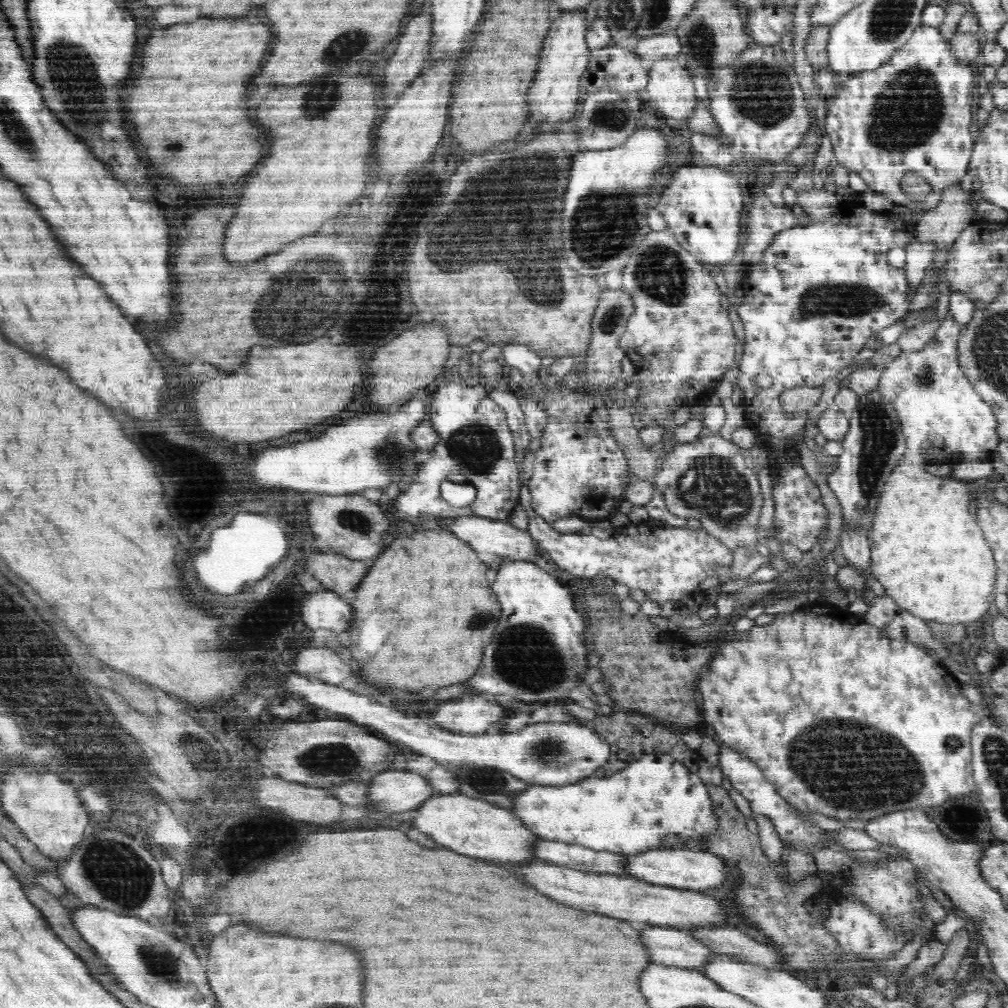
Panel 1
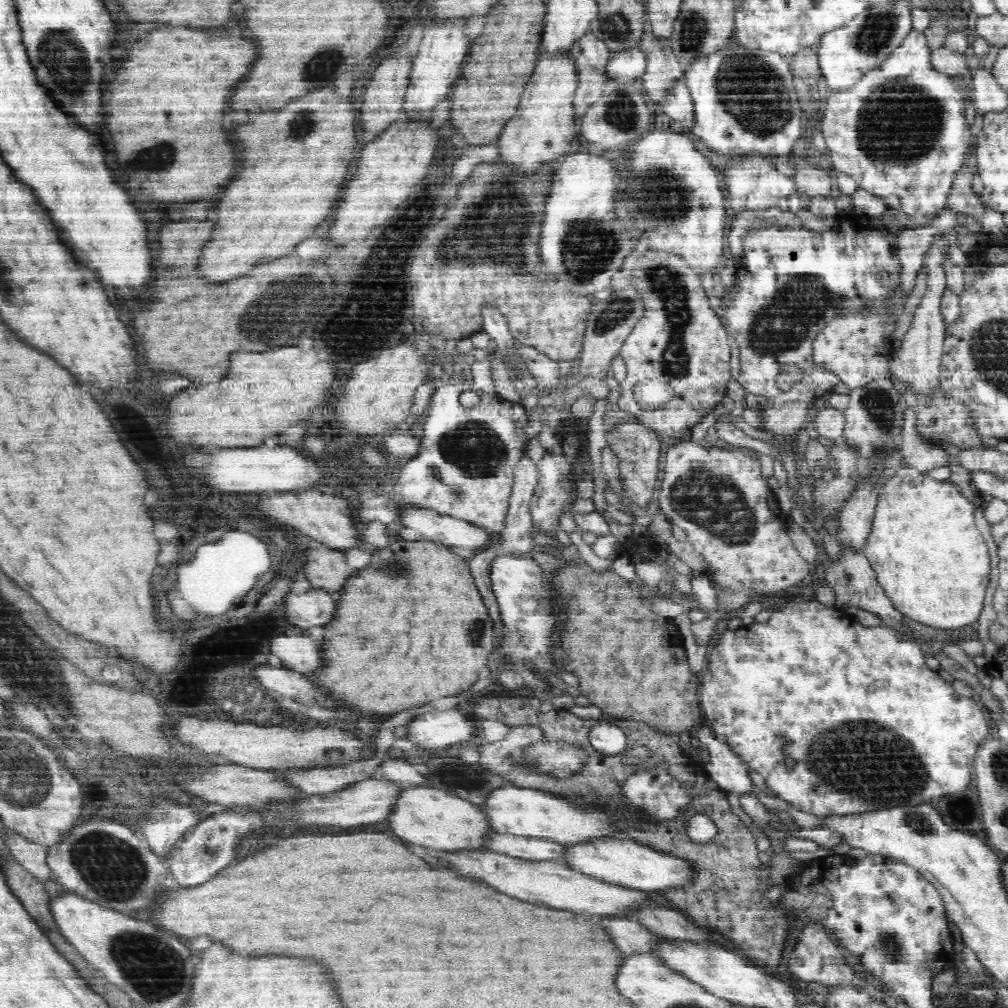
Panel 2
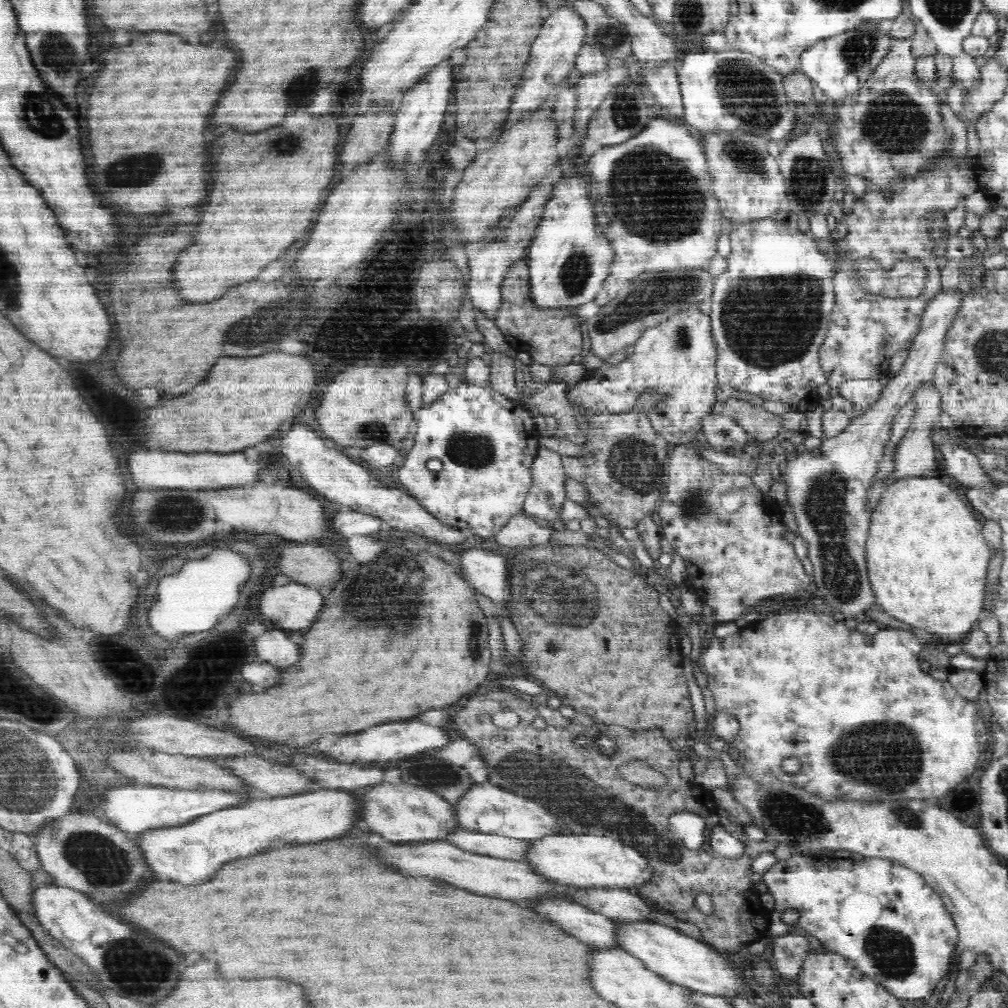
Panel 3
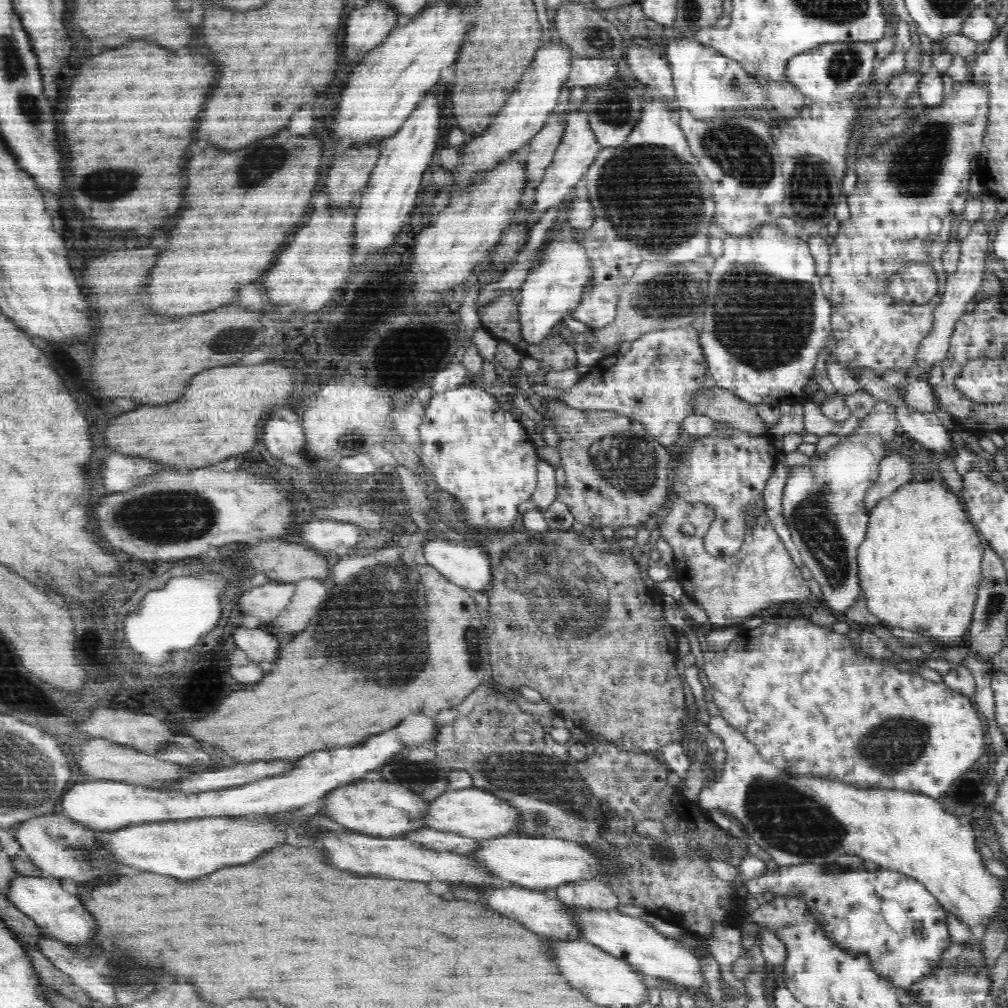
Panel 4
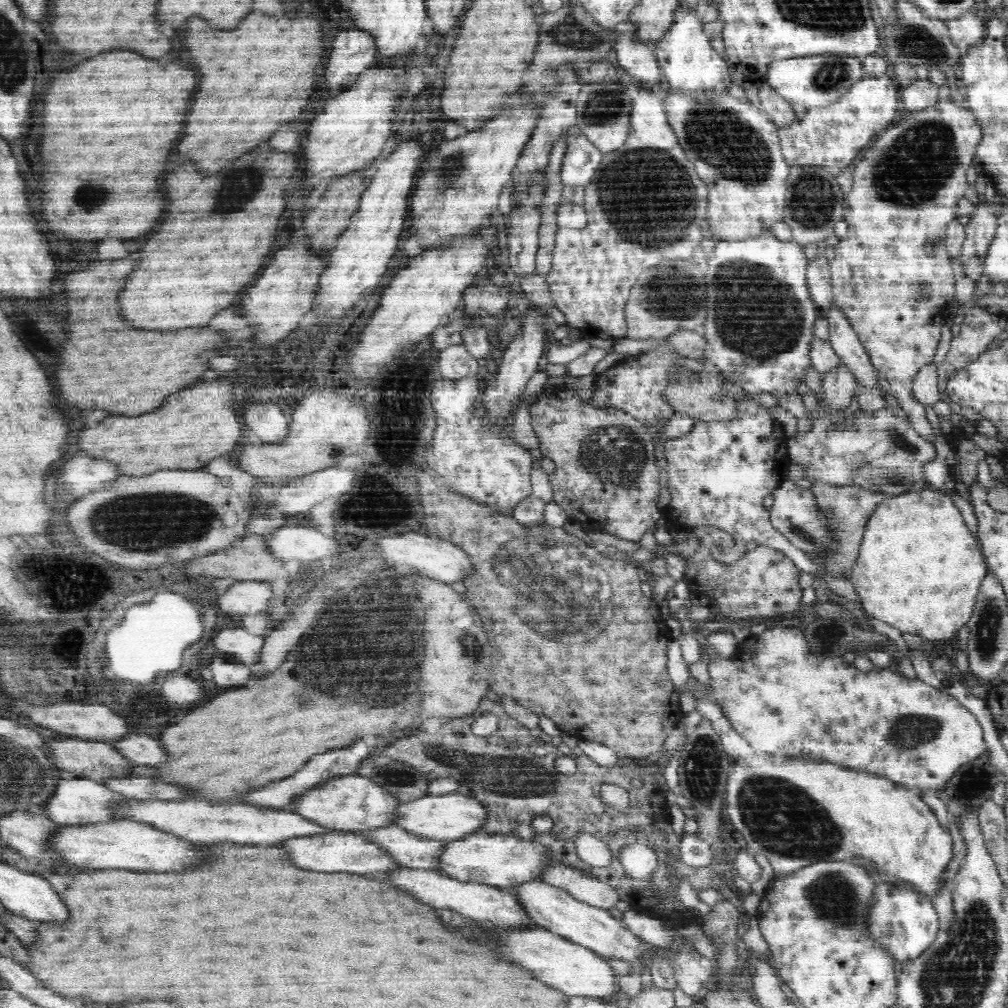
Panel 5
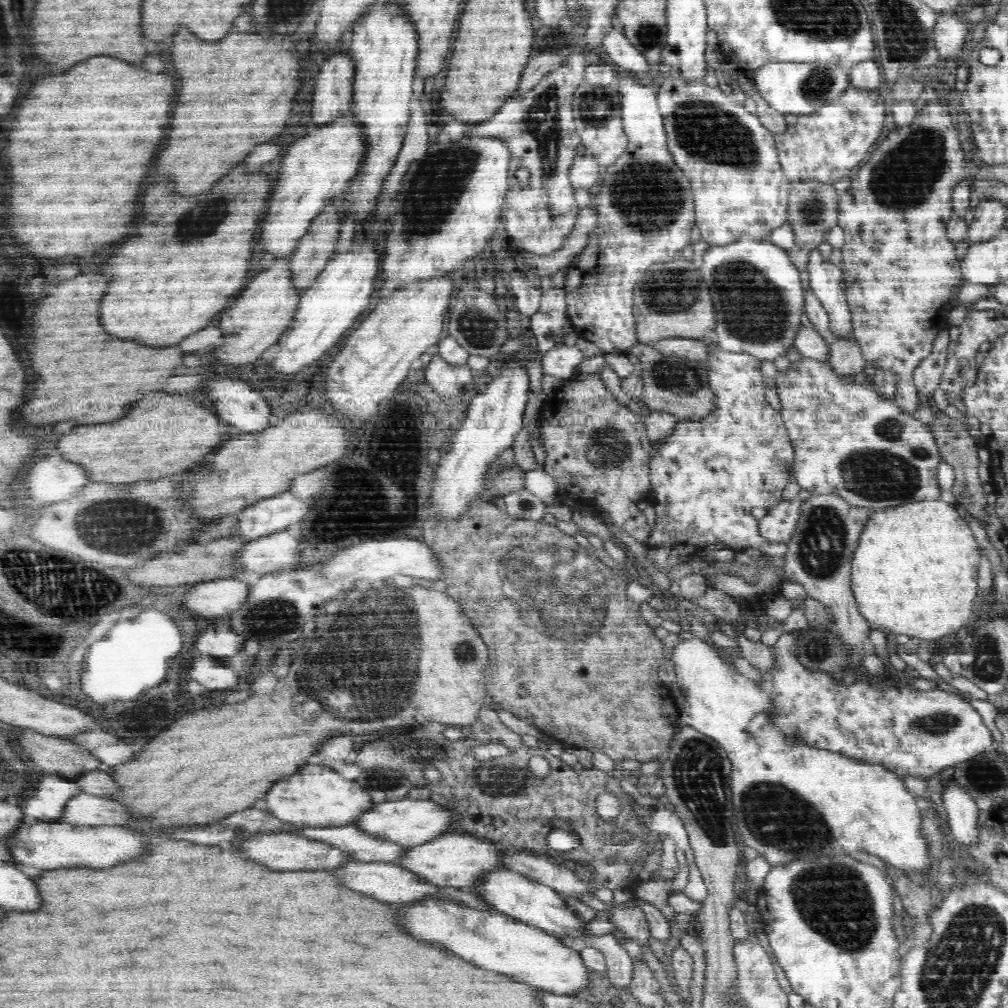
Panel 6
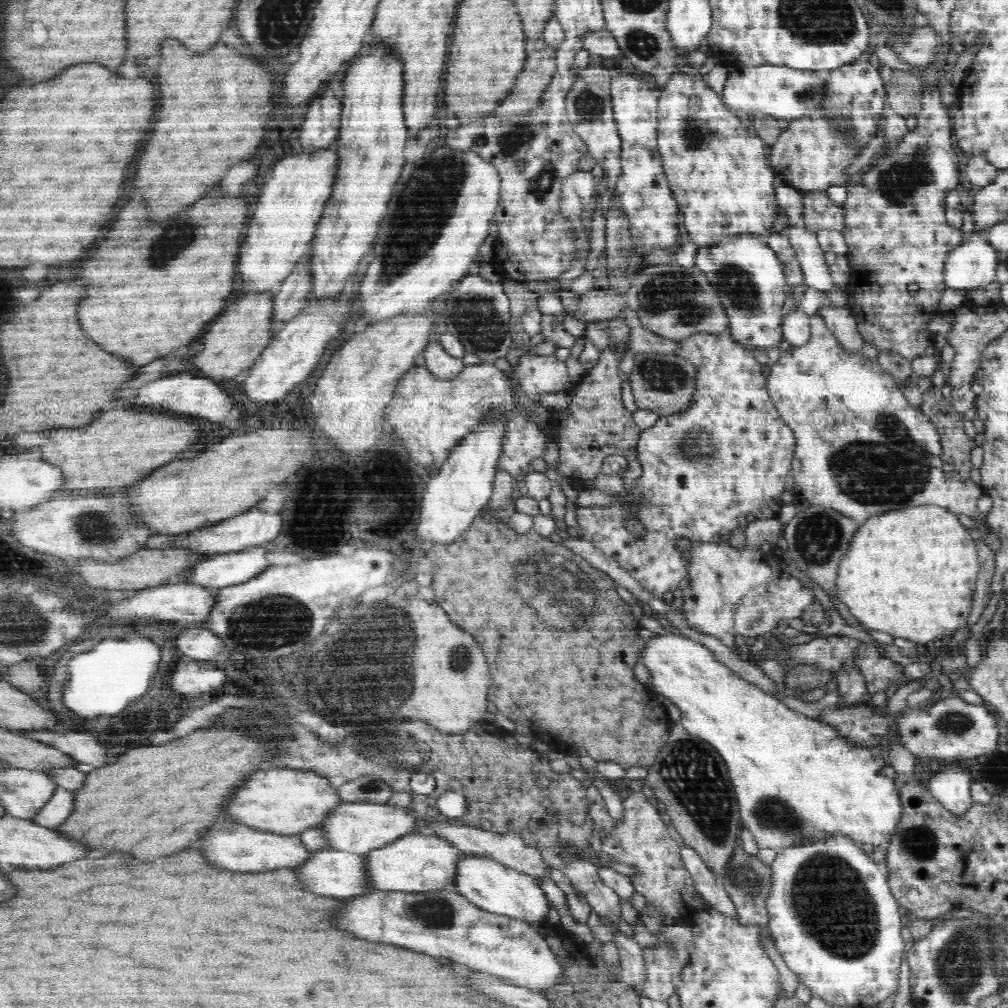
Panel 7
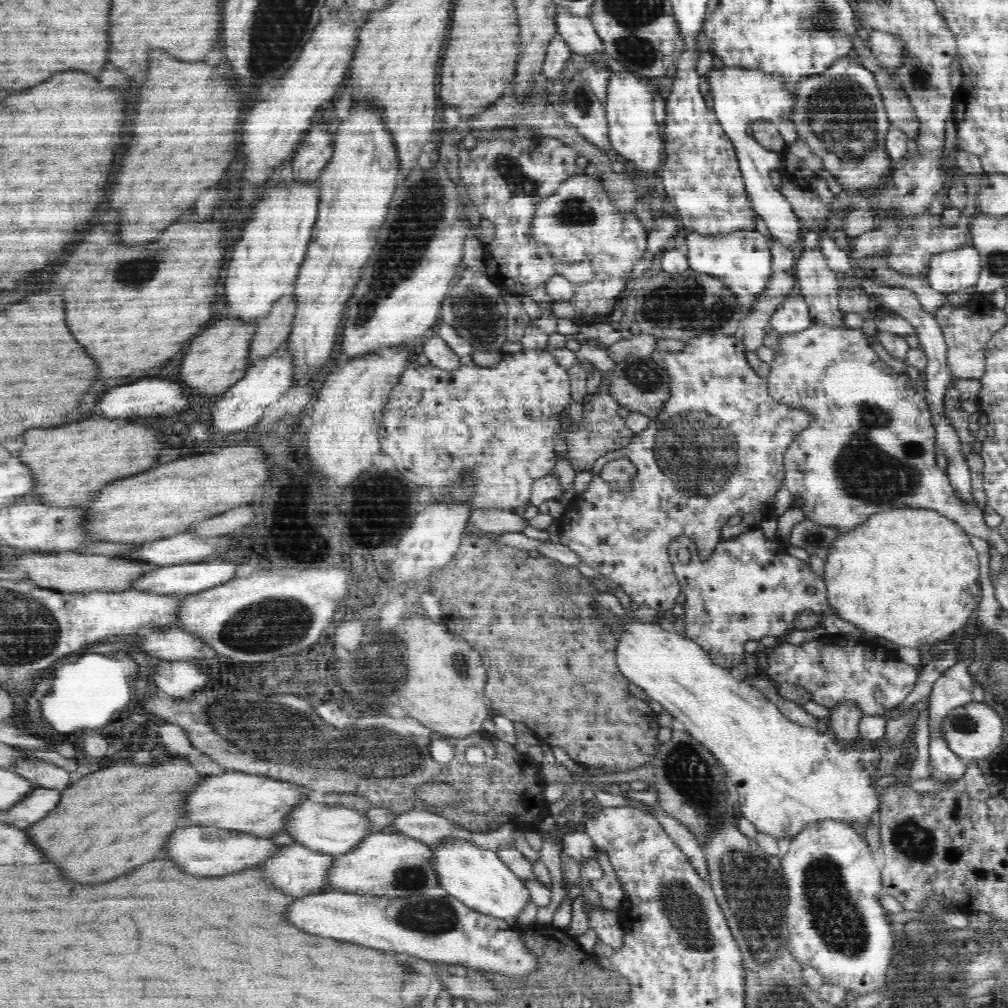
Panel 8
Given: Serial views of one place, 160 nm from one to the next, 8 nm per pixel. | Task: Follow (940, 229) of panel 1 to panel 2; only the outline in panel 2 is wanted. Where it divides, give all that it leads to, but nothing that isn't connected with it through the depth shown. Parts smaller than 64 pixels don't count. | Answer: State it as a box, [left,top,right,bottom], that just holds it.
[889,231,950,396]

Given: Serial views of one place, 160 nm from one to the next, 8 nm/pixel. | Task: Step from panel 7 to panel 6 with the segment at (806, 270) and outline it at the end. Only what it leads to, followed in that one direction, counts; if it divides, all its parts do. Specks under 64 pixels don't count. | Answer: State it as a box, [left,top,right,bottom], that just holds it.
[807,248,852,338]

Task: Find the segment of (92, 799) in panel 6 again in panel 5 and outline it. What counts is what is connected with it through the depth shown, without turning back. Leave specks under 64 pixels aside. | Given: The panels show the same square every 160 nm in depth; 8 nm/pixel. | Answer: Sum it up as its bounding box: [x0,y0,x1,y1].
[117,798,449,870]

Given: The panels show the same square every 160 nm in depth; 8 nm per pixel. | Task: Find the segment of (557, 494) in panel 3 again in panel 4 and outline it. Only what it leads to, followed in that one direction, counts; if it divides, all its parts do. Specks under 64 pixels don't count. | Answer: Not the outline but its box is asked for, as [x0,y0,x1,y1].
[521,460,558,512]

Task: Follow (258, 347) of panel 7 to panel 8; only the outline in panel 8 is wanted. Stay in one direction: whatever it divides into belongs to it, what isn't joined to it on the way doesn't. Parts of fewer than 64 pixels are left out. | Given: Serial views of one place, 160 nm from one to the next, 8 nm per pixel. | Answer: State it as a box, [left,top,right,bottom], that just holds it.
[180,320,258,398]

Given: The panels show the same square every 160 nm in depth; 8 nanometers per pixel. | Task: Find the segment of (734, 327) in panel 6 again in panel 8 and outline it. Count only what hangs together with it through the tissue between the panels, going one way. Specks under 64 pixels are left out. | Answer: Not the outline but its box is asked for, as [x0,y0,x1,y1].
[686,231,774,311]

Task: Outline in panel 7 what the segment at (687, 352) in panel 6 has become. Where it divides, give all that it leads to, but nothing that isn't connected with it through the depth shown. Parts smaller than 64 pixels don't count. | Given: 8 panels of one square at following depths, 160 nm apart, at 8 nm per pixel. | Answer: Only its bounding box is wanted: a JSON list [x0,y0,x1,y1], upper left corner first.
[623,306,677,354]

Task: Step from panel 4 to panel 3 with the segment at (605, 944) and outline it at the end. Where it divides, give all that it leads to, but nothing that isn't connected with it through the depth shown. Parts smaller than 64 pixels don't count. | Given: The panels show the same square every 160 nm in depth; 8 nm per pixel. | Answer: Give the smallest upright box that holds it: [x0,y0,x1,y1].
[618,921,744,998]

